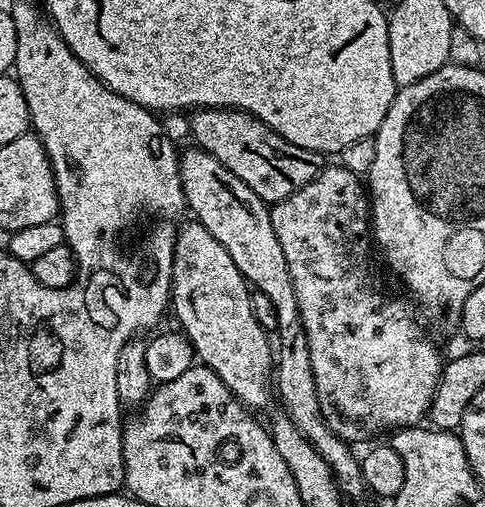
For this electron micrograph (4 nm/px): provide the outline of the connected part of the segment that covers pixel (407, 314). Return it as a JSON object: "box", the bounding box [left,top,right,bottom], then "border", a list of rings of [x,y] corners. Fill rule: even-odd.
{"box":[269,166,443,446],"border":[[[326,166],[321,169],[320,174],[315,177],[315,179],[313,179],[311,182],[307,182],[307,186],[303,186],[299,190],[295,190],[295,194],[291,194],[287,198],[280,200],[278,204],[272,205],[272,207],[269,209],[269,213],[271,214],[271,226],[275,226],[275,238],[279,238],[279,246],[283,246],[283,258],[287,258],[287,270],[291,274],[291,286],[295,286],[295,298],[297,299],[297,305],[299,306],[301,325],[307,334],[307,350],[311,350],[311,374],[315,374],[315,394],[319,398],[319,410],[323,414],[323,418],[327,422],[327,426],[339,437],[339,439],[348,442],[350,445],[357,446],[357,443],[359,443],[360,440],[370,439],[369,441],[372,441],[374,438],[377,438],[372,438],[372,436],[377,436],[380,434],[380,432],[387,431],[386,433],[388,433],[390,430],[396,430],[398,428],[411,428],[420,425],[422,421],[428,417],[429,407],[435,398],[435,390],[439,386],[439,380],[441,378],[443,359],[441,360],[440,350],[437,349],[431,341],[429,341],[430,333],[423,327],[422,321],[420,319],[417,321],[416,318],[413,317],[414,309],[412,307],[409,309],[407,305],[400,304],[399,301],[393,300],[390,302],[390,304],[381,304],[378,306],[378,308],[373,308],[373,284],[371,281],[369,281],[369,248],[371,252],[371,200],[367,195],[367,188],[363,183],[362,177],[342,166],[336,166],[336,168]]]}

